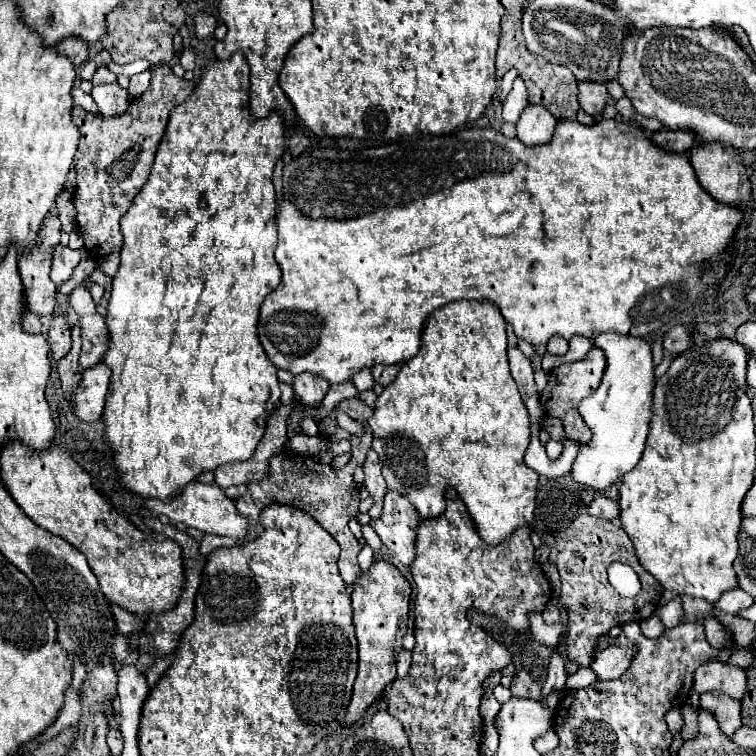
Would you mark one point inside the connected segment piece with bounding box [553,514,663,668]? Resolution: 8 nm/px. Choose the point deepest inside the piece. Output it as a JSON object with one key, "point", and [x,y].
{"point":[588,545]}

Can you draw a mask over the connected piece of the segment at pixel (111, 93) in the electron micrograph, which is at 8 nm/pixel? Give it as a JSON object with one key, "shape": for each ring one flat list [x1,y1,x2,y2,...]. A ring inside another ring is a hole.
{"shape":[[117,82,105,86,93,86,91,96,97,102,99,112,103,116,119,116,129,106,129,94,127,90,119,88]]}

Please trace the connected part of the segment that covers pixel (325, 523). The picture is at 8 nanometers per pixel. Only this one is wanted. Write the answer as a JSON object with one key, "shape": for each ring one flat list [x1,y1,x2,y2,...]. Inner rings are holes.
{"shape":[[281,452,277,456,269,458,269,474,261,482,253,482,247,486,245,494,237,498,237,512,249,520,247,528,247,540,255,540,263,532,263,524,259,520,259,514,265,506,271,504,289,504,295,506,307,514,311,514,341,546,341,556,339,556,339,572,341,578,345,580,347,586,355,584,355,580,361,574,357,554,361,550,361,544,349,530,349,520,357,514,359,506,359,490,353,482,353,472,355,468,343,468,335,470,329,464,321,464,315,458,309,456,291,456,287,452]]}

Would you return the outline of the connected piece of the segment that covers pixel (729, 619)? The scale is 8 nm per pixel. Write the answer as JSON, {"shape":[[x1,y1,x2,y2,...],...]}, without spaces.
{"shape":[[715,612,713,616,735,636,735,644,739,648,749,648,749,644,753,642,753,636,755,636,755,626,749,620,743,620,739,616,733,616,727,612]]}

